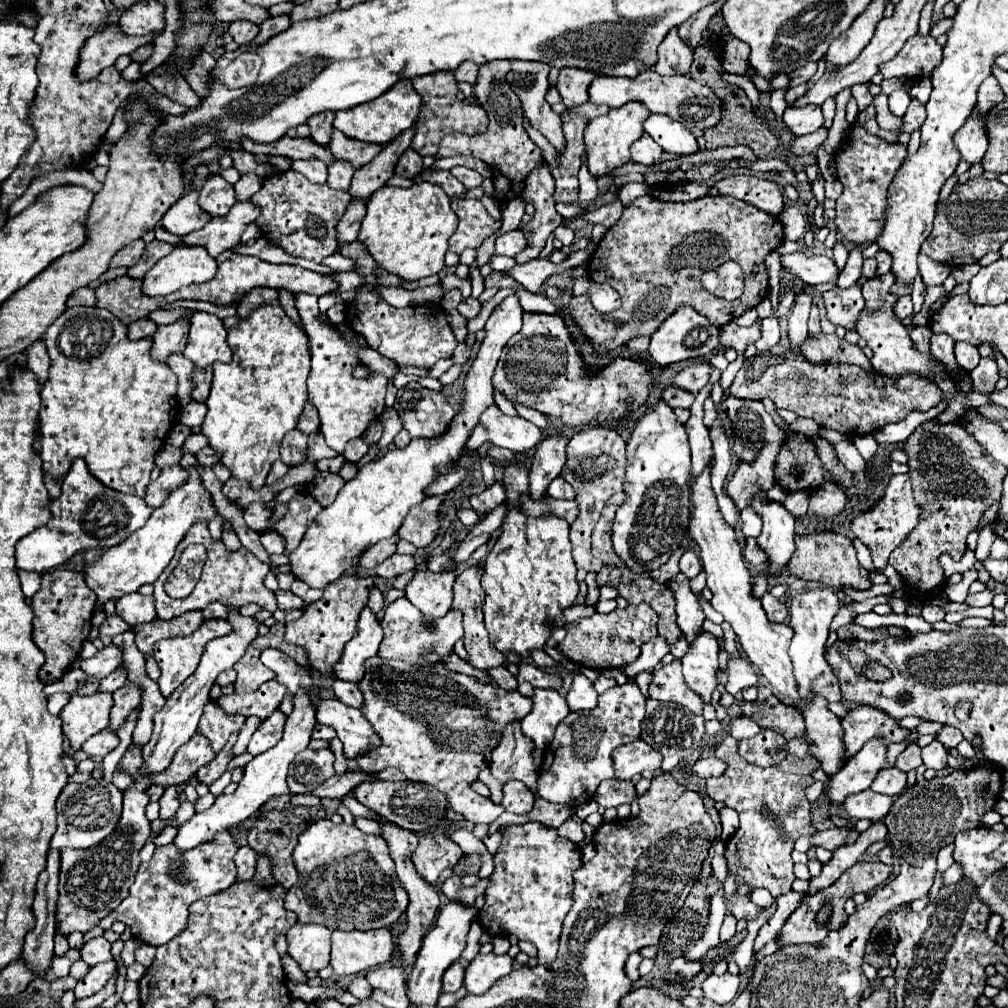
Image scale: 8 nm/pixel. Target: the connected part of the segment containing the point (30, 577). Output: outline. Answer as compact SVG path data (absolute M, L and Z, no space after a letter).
M19 571L19 579L21 579L21 587L23 587L23 593L25 593L25 597L33 597L33 595L35 595L35 591L39 589L41 577L39 577L39 575L35 575L35 573Z

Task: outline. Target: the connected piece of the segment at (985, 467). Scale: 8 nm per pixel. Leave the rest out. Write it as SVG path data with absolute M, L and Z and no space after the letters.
M927 421L903 443L903 449L909 453L913 493L923 513L909 539L889 555L889 565L895 567L917 599L923 601L927 595L941 591L943 569L939 557L947 553L961 561L967 551L967 535L977 527L983 511L1001 497L1007 467L995 461L973 435L955 423L935 425Z

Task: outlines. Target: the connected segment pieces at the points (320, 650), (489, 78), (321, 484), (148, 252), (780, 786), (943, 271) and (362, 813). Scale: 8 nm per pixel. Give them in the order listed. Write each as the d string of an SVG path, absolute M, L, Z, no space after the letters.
M343 575L341 579L329 583L329 587L325 587L325 591L323 591L323 597L317 603L311 603L297 621L287 623L285 641L307 649L309 665L313 671L317 671L321 675L333 673L333 663L337 663L341 659L341 651L343 651L345 643L353 637L353 633L357 629L357 619L359 619L359 613L363 611L363 607L367 605L371 587L373 587L373 577Z
M493 61L479 69L479 79L475 83L475 97L479 99L481 107L485 109L489 117L489 127L483 135L467 137L467 135L447 135L439 145L439 157L449 155L471 155L477 159L483 159L495 173L493 185L495 185L495 199L497 201L511 201L521 197L525 189L527 175L545 163L541 149L529 139L525 127L523 127L523 115L521 115L521 103L517 103L517 97L513 91L509 91L509 85L505 83L505 75L509 73L509 61Z
M317 473L315 479L309 483L309 493L321 507L329 507L343 485L345 481L337 473Z
M151 241L147 247L145 247L145 253L141 255L141 259L127 269L127 277L131 279L141 279L161 257L169 255L173 251L173 245L169 243L161 243L161 241Z
M759 687L759 699L755 703L741 703L741 715L751 717L759 727L773 728L779 732L789 743L787 757L769 769L753 767L751 763L743 761L739 757L737 745L739 741L731 735L725 735L715 745L715 755L727 761L727 771L723 777L707 779L705 789L707 795L715 801L723 801L725 807L731 807L739 813L739 829L735 835L727 841L725 859L729 867L729 877L719 883L713 875L709 877L707 895L715 893L717 889L723 889L723 901L727 907L727 913L731 913L737 921L745 919L751 921L759 915L761 907L751 905L751 893L757 887L765 887L771 891L773 897L779 897L783 893L791 891L791 883L795 879L793 875L793 843L803 835L813 835L815 829L811 827L809 819L809 801L803 793L807 785L813 783L811 773L821 767L817 757L809 749L809 741L805 739L805 723L803 715L783 705L767 687Z
M921 253L919 255L919 273L921 273L925 285L941 285L947 279L947 275L951 273L951 267L945 263L937 263Z
M343 797L343 803L347 805L347 809L353 813L353 815L357 815L357 817L369 817L369 819L373 819L373 817L377 817L377 813L371 813L371 811L367 811L367 807L365 805L361 805L361 803L357 803L353 797Z

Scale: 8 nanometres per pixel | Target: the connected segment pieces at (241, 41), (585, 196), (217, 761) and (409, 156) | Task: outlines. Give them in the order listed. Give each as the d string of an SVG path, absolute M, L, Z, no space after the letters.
M241 21L241 23L231 23L231 25L229 25L229 33L233 35L233 39L235 39L237 45L247 45L247 43L251 43L251 39L257 37L257 31L259 31L257 25L245 23L245 21Z
M583 155L583 167L579 171L579 183L581 183L581 189L579 189L579 201L581 203L589 203L597 197L599 193L599 187L597 187L597 179L589 175L587 167L585 167L585 155Z
M233 733L233 735L229 737L227 745L225 745L225 747L219 751L219 755L215 755L215 759L213 759L211 763L207 763L205 767L201 767L201 769L197 771L197 775L195 775L195 777L197 777L201 783L209 785L209 783L213 783L215 779L219 779L219 777L225 773L225 769L227 769L229 761L233 759L231 749L233 749L235 741L237 741L237 733Z
M407 149L407 151L401 155L395 173L401 175L401 177L413 179L413 177L417 177L421 171L423 171L423 157L417 155L417 151Z

